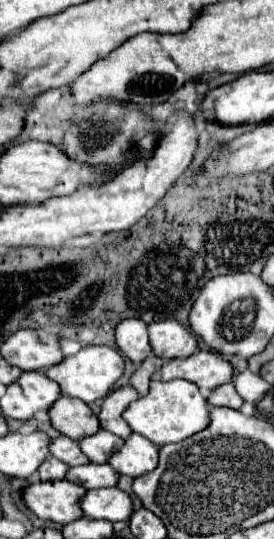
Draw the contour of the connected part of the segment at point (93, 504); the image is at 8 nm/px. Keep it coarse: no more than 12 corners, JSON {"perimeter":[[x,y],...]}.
{"perimeter":[[119,488],[87,490],[85,516],[95,520],[129,520],[133,504]]}

